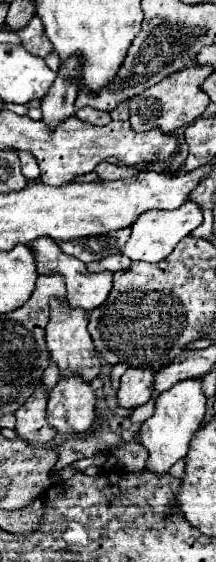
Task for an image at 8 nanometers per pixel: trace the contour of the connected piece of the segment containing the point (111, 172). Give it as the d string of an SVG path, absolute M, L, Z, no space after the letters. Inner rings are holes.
M100 162L94 170L102 180L120 180L120 178L136 178L136 168L120 168L110 162Z

